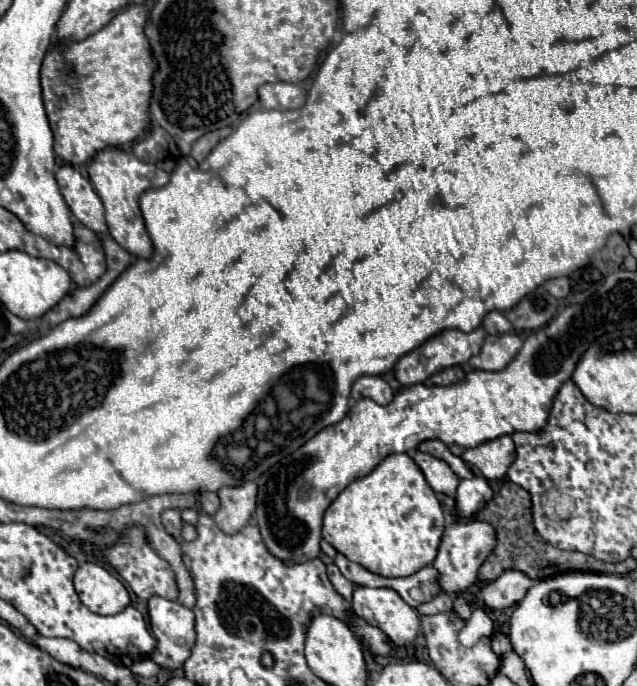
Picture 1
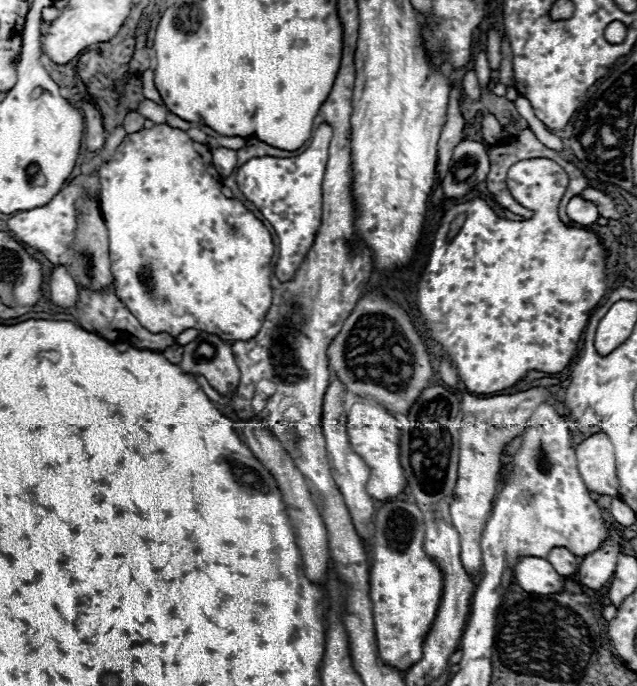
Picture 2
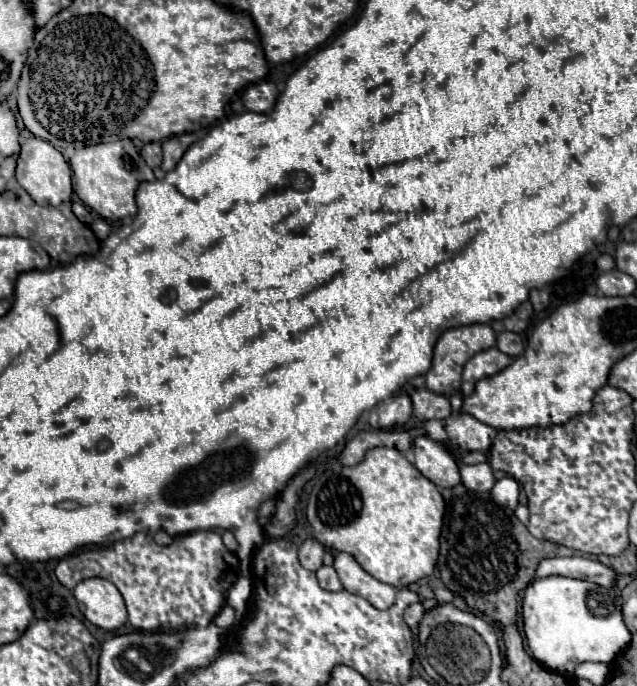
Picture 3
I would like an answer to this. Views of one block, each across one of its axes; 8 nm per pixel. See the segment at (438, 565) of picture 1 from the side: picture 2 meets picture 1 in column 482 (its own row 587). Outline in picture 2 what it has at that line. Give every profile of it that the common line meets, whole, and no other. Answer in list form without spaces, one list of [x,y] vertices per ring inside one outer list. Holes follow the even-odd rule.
[[[522,556],[514,566],[514,578],[520,588],[526,588],[526,592],[550,594],[562,590],[562,576],[546,558]]]

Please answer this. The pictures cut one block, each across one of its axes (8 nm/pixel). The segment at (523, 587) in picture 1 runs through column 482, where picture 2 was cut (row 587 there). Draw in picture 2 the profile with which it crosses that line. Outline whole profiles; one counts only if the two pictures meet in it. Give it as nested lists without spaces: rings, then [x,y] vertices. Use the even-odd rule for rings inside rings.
[[[608,540],[598,552],[582,558],[582,564],[576,572],[576,580],[592,590],[604,588],[616,572],[618,552],[618,544],[614,540]]]

